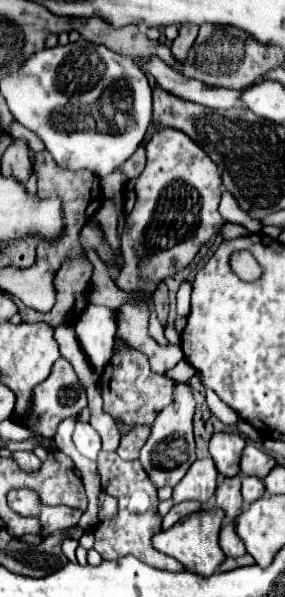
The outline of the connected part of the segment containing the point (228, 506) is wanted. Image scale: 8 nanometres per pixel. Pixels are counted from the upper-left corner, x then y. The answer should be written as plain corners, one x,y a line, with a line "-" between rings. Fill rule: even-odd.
240,477
232,479
220,479
214,505
222,507
228,519
236,519
242,513
242,495
240,495

